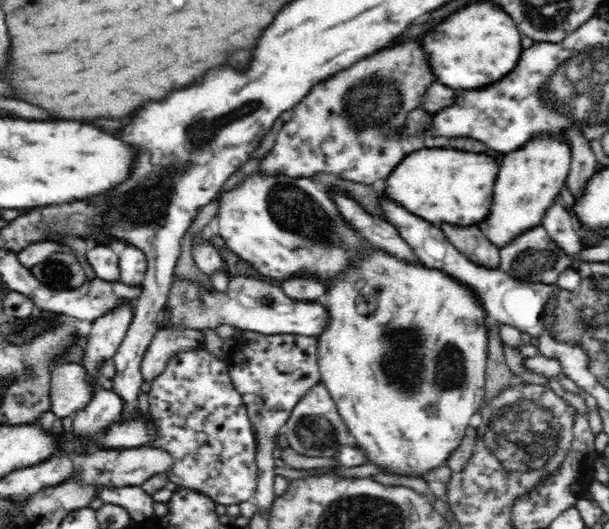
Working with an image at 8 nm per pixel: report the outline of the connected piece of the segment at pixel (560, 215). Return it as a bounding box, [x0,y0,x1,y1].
[540,197,585,258]

